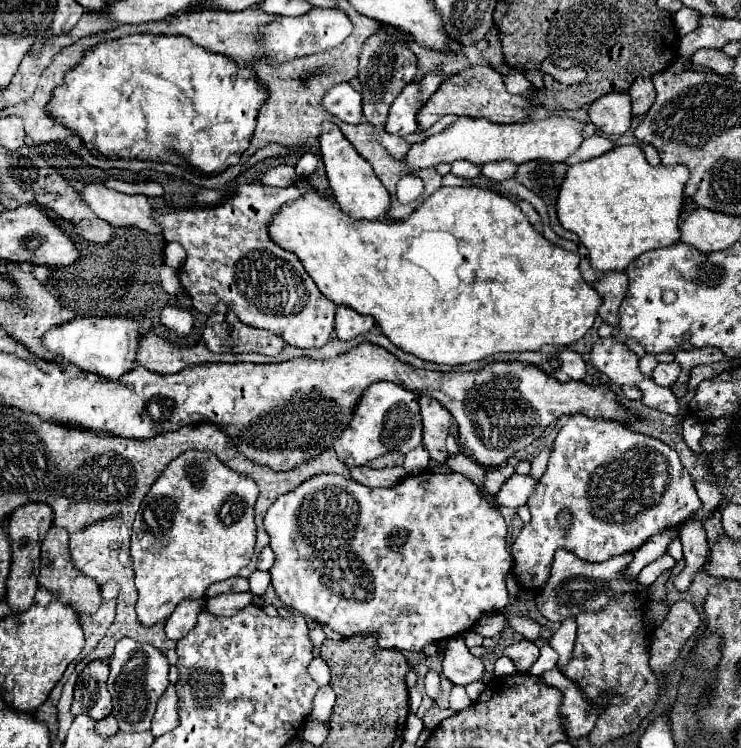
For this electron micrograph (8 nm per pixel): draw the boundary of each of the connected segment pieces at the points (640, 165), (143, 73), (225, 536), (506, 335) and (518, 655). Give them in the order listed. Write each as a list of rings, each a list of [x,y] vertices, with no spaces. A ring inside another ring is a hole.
[[[616,145],[608,153],[568,169],[558,195],[558,219],[564,229],[574,231],[588,249],[590,265],[596,271],[624,271],[640,253],[668,247],[680,241],[680,211],[684,203],[686,165],[650,165],[638,145]]]
[[[142,33],[98,43],[90,49],[82,63],[74,67],[66,75],[66,81],[54,91],[48,113],[60,125],[76,131],[86,147],[104,157],[186,163],[202,173],[220,173],[236,165],[240,155],[248,149],[256,115],[264,99],[266,91],[258,87],[252,69],[238,67],[232,59],[210,53],[182,35]],[[164,150],[171,150],[175,155],[168,156]]]
[[[186,451],[164,467],[138,509],[130,539],[130,557],[138,589],[136,613],[144,627],[152,627],[158,621],[168,619],[184,599],[202,599],[208,585],[238,575],[238,571],[250,563],[256,543],[256,497],[256,483],[250,477],[242,477],[228,469],[210,451]]]
[[[466,185],[466,187],[440,187],[436,193],[432,193],[406,221],[356,221],[352,217],[346,217],[338,209],[338,203],[332,199],[324,199],[318,193],[308,193],[300,197],[298,201],[292,201],[290,205],[284,205],[280,213],[274,217],[270,223],[270,235],[278,245],[284,245],[284,249],[290,249],[296,253],[304,265],[304,269],[310,273],[318,289],[330,297],[336,305],[346,305],[356,309],[360,315],[372,315],[374,321],[380,325],[384,335],[398,345],[400,349],[406,349],[406,353],[412,353],[416,357],[422,357],[424,361],[432,363],[444,363],[444,365],[462,365],[462,363],[472,363],[486,359],[494,353],[504,353],[504,351],[540,351],[544,345],[572,345],[584,333],[592,327],[598,307],[600,307],[600,295],[588,285],[580,271],[578,271],[578,261],[580,257],[576,253],[570,253],[550,241],[546,241],[526,219],[526,215],[520,211],[520,207],[486,187],[476,187],[476,185]]]
[[[522,639],[518,643],[512,643],[504,649],[504,655],[510,657],[518,669],[518,673],[526,673],[526,669],[530,669],[530,665],[538,659],[538,647],[534,641]]]

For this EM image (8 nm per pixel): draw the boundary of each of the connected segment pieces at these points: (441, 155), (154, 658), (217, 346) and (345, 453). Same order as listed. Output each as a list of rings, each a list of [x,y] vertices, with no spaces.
[[[550,115],[548,119],[542,121],[528,121],[528,123],[512,123],[512,125],[502,125],[502,123],[492,123],[486,119],[472,119],[472,117],[456,117],[452,125],[448,125],[444,131],[430,135],[422,143],[412,143],[408,153],[400,159],[400,163],[408,169],[426,169],[426,167],[438,167],[440,163],[454,163],[458,159],[470,161],[474,165],[486,165],[492,161],[512,161],[512,163],[526,163],[532,159],[546,159],[546,161],[566,161],[584,141],[584,131],[586,123],[578,121],[574,117],[558,117]]]
[[[120,639],[110,659],[108,691],[112,695],[112,715],[116,717],[120,731],[148,731],[154,715],[154,705],[168,687],[168,659],[162,651],[148,643],[134,639]]]
[[[216,305],[210,315],[206,329],[202,333],[206,345],[214,353],[264,353],[278,355],[284,349],[284,339],[264,331],[242,325],[232,309],[226,305]]]
[[[382,381],[366,389],[360,403],[356,405],[350,427],[342,431],[342,437],[338,437],[334,451],[338,453],[338,459],[342,463],[354,467],[368,465],[372,459],[392,451],[406,455],[408,451],[420,445],[422,445],[422,417],[418,407],[418,395],[396,383]]]

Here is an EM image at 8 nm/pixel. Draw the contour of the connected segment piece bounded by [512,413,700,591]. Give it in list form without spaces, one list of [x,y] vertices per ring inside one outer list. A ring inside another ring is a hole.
[[[576,413],[570,415],[566,425],[558,431],[546,473],[538,481],[536,491],[528,501],[528,507],[532,513],[532,521],[522,527],[520,535],[512,543],[512,573],[522,591],[540,591],[550,579],[550,565],[556,549],[566,547],[574,551],[580,559],[586,559],[590,563],[600,563],[622,553],[632,553],[652,535],[668,527],[682,525],[700,507],[700,499],[696,495],[694,481],[690,479],[688,471],[682,467],[676,451],[670,445],[650,435],[632,431],[618,421],[592,419],[584,413]],[[564,507],[572,509],[574,513],[574,523],[570,531],[562,531],[556,523],[556,515]]]

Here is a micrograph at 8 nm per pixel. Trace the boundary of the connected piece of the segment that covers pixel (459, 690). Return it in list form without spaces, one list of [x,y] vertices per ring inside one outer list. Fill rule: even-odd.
[[[454,685],[452,691],[450,691],[450,707],[448,707],[448,709],[454,711],[454,713],[462,713],[462,711],[466,711],[470,705],[472,705],[472,701],[470,701],[470,697],[466,695],[464,687]]]

